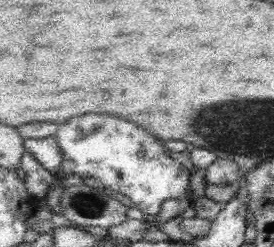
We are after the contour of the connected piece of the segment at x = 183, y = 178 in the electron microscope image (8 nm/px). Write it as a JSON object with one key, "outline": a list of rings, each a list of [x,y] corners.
{"outline":[[[108,115],[72,117],[66,125],[59,127],[54,137],[56,137],[60,150],[62,150],[63,163],[61,167],[65,177],[76,173],[76,175],[83,175],[85,178],[94,178],[101,182],[106,189],[130,197],[130,201],[146,217],[156,218],[163,201],[180,199],[188,191],[189,171],[175,163],[166,154],[167,150],[158,143],[158,138],[146,133],[142,127],[136,127],[136,125],[128,123],[128,121],[114,119],[114,117],[108,117]]]}

